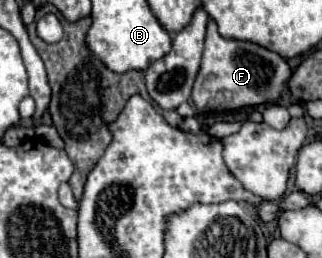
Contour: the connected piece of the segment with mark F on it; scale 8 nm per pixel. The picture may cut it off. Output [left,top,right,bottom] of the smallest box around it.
[192,20,290,110]

